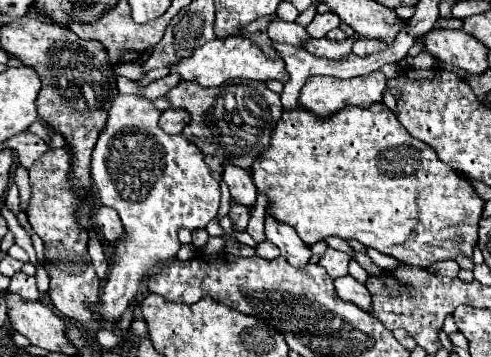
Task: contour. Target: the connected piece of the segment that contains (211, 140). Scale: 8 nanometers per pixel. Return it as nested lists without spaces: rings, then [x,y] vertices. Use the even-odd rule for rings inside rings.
[[[231,80],[221,84],[221,88],[201,88],[195,82],[179,82],[165,98],[171,106],[189,112],[191,122],[185,126],[183,136],[201,148],[209,172],[217,182],[221,182],[225,164],[241,166],[247,172],[251,170],[253,162],[269,148],[273,128],[283,114],[279,94],[271,92],[265,82],[259,80]]]

